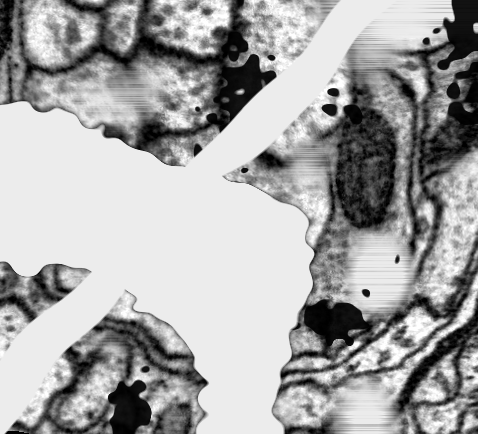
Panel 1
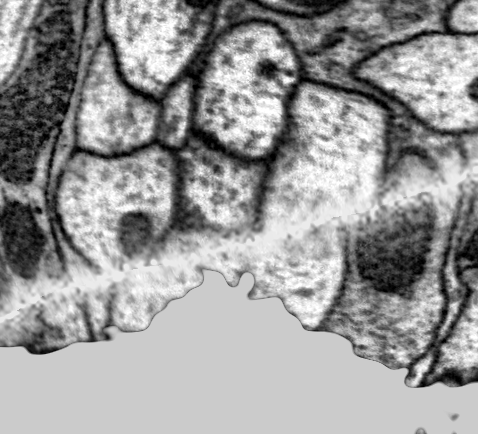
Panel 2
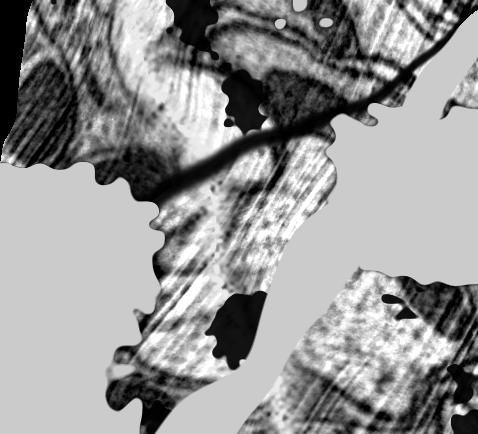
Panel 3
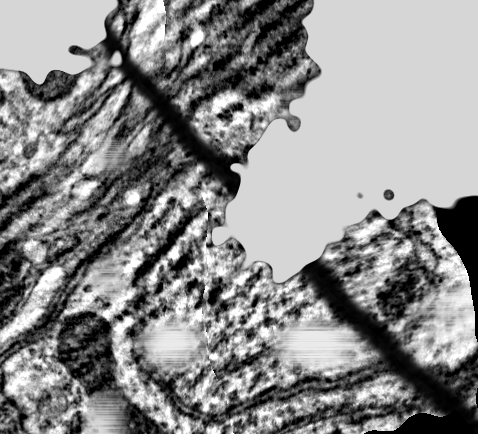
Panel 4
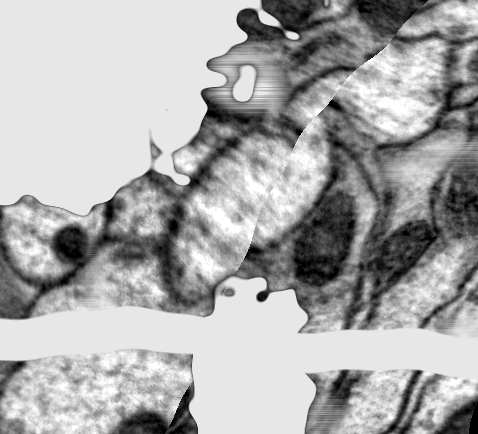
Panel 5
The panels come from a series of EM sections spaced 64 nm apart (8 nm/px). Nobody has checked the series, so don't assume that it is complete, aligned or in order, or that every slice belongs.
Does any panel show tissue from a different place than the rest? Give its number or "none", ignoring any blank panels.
4

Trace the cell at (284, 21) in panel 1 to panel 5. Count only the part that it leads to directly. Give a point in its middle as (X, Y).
(252, 208)

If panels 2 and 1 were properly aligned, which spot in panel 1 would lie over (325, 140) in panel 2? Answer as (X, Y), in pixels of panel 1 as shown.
(266, 43)

